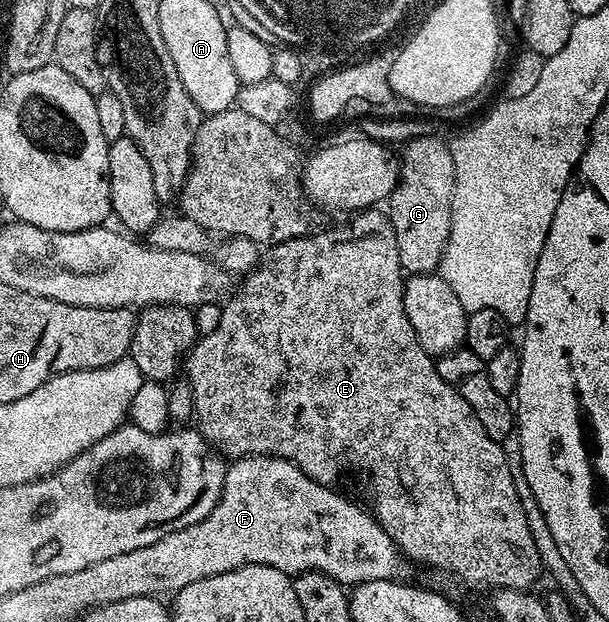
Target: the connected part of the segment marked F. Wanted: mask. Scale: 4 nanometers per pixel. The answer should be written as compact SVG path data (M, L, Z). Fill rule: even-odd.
M249 454L247 458L237 458L227 467L224 473L224 484L220 492L220 499L214 508L214 512L210 512L210 516L206 516L206 520L202 520L198 524L190 524L186 528L182 528L178 532L170 532L170 536L162 536L162 540L158 540L158 544L150 544L146 548L138 548L134 552L126 552L122 556L110 556L110 560L102 560L98 564L90 564L86 568L82 568L82 572L70 572L72 577L70 588L74 590L74 596L84 596L84 598L92 598L92 596L106 596L109 602L117 602L118 600L130 600L134 596L153 596L171 595L177 590L186 588L190 584L194 584L203 578L210 576L222 576L222 572L234 572L238 568L246 568L247 566L269 566L270 568L278 568L278 572L295 576L297 574L307 574L309 570L317 570L320 574L330 576L335 582L340 583L345 588L355 588L362 582L373 582L374 580L408 580L411 579L413 563L405 558L404 553L400 551L394 544L394 540L387 532L380 527L379 522L367 509L364 510L356 502L347 502L340 494L335 494L329 485L321 482L315 482L310 476L306 476L306 472L302 472L288 461L286 458L273 458L266 454ZM94 590L106 590L100 594L94 594Z

